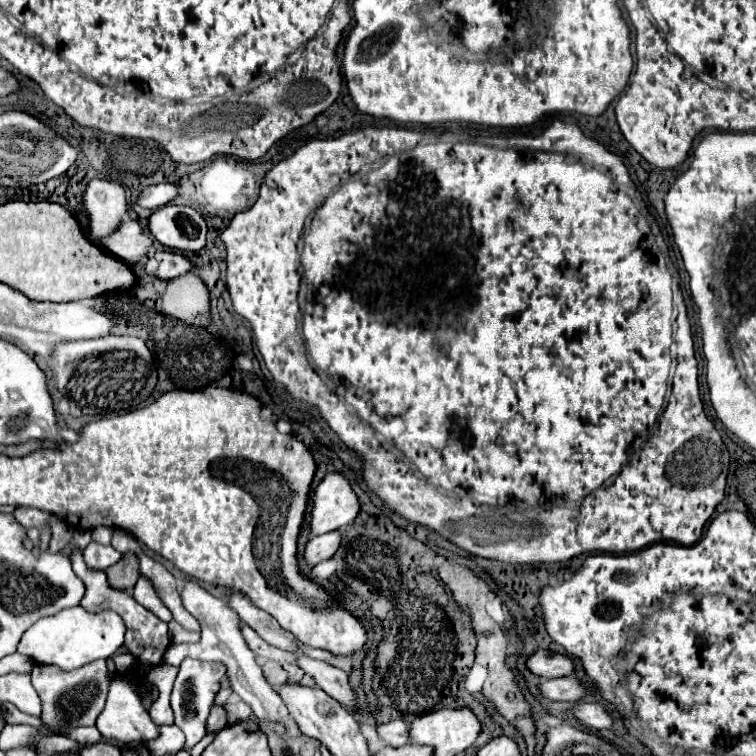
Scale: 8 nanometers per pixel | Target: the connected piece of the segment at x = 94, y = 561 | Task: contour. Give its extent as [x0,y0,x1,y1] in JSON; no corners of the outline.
[84,541,122,569]

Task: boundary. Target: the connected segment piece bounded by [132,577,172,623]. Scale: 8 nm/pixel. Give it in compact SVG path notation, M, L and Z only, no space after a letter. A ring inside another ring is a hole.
M140 577L140 579L136 581L134 589L132 589L132 595L134 595L134 599L136 599L140 605L144 605L144 607L150 609L152 613L156 613L164 623L170 623L170 621L172 621L172 613L168 611L168 607L166 607L158 597L152 595L152 591L154 591L152 583L150 583L146 577Z

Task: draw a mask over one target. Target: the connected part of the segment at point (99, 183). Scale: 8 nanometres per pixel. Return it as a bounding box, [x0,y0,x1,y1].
[84,179,128,239]

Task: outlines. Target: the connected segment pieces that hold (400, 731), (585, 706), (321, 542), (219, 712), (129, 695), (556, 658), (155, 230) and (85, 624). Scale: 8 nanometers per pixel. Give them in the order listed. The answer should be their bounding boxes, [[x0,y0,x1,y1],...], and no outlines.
[[378,719,408,747],[572,703,612,729],[304,531,344,565],[208,705,228,731],[96,679,158,743],[528,649,576,679],[150,205,208,251],[18,605,124,671]]

